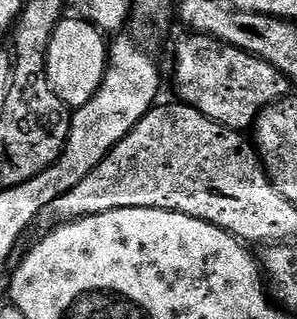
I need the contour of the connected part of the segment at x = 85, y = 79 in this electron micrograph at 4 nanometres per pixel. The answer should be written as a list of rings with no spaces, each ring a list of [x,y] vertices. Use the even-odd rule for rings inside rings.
[[[63,19],[54,29],[46,55],[46,79],[52,91],[71,110],[88,103],[104,79],[108,45],[102,40],[104,37],[98,26],[81,19]]]

